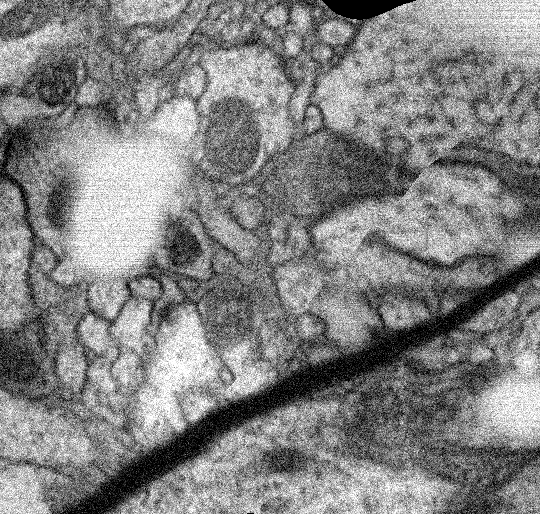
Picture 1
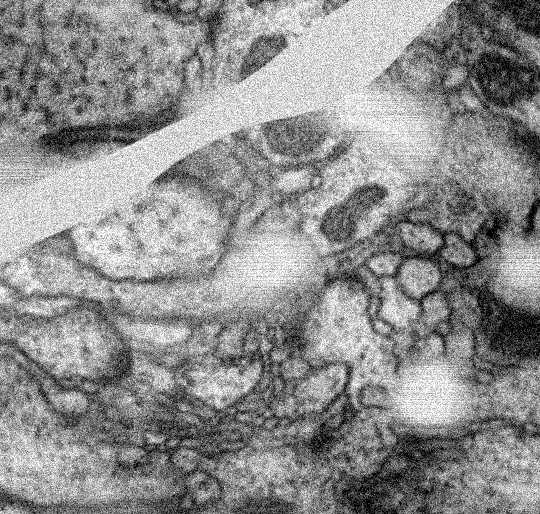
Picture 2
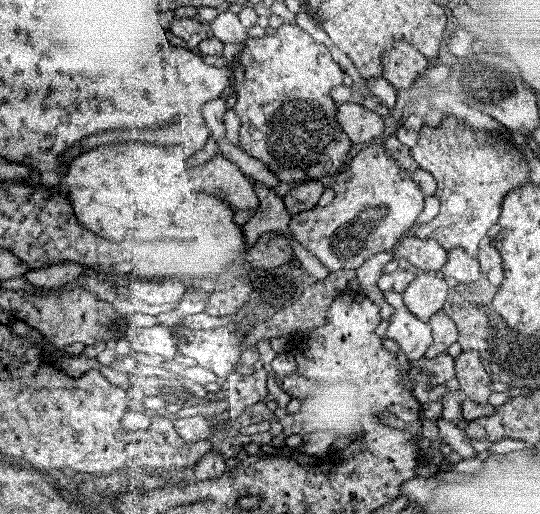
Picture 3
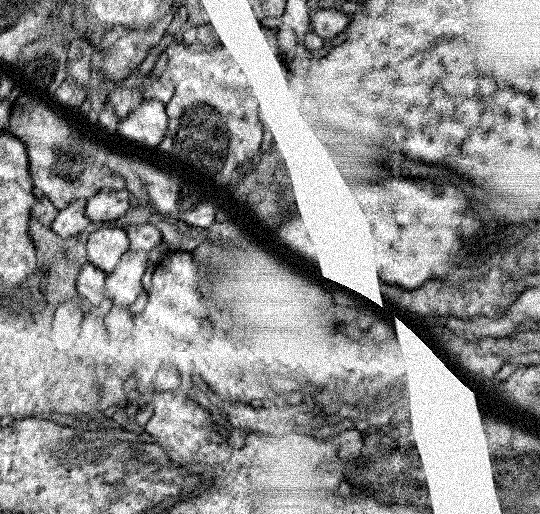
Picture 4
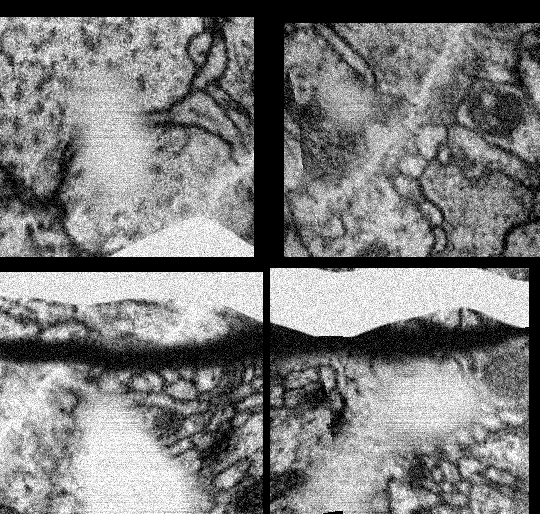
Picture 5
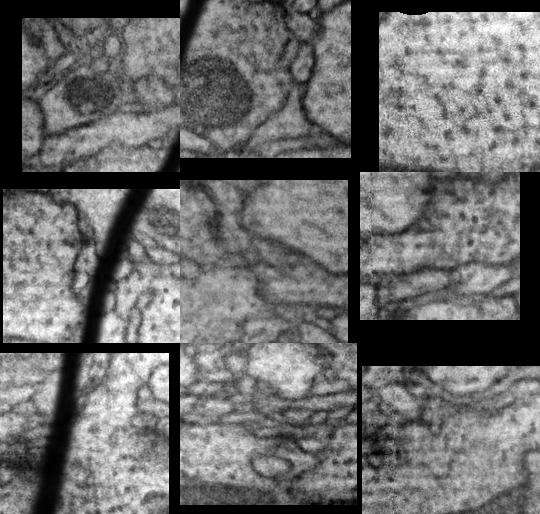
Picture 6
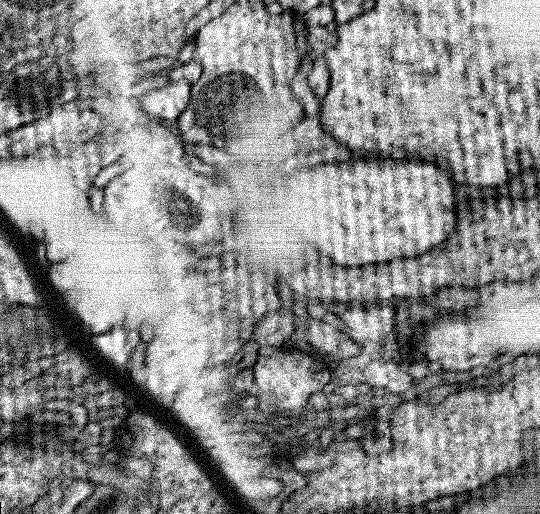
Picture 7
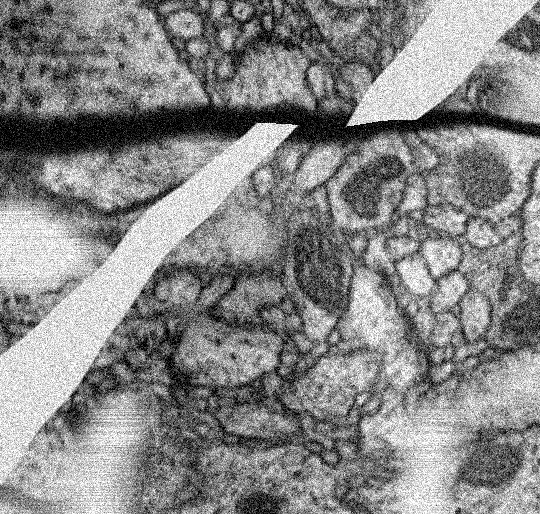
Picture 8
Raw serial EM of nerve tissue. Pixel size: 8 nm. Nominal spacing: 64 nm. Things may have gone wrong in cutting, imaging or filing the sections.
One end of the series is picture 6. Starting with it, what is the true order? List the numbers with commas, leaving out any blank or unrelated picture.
6, 7, 5, 3, 2, 4, 1, 8

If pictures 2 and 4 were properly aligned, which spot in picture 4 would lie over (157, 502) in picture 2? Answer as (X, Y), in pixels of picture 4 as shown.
(372, 488)

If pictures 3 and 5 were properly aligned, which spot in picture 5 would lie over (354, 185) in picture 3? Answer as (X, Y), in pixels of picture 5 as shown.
(359, 219)

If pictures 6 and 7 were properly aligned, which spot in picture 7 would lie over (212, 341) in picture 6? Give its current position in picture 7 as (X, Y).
(230, 343)

